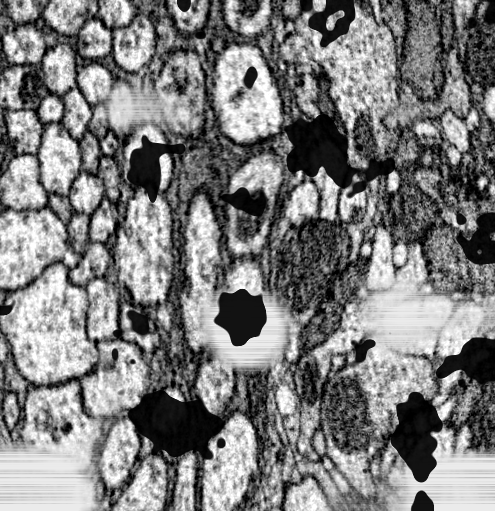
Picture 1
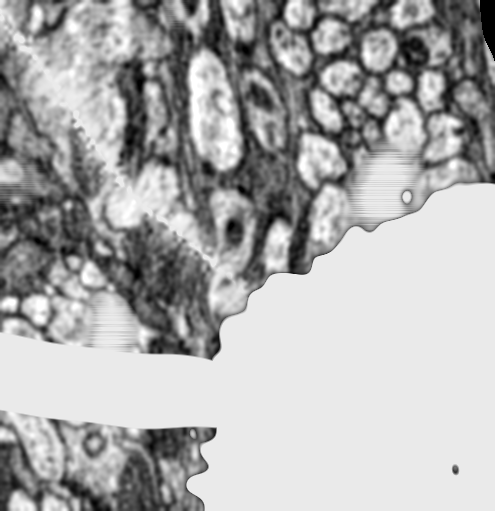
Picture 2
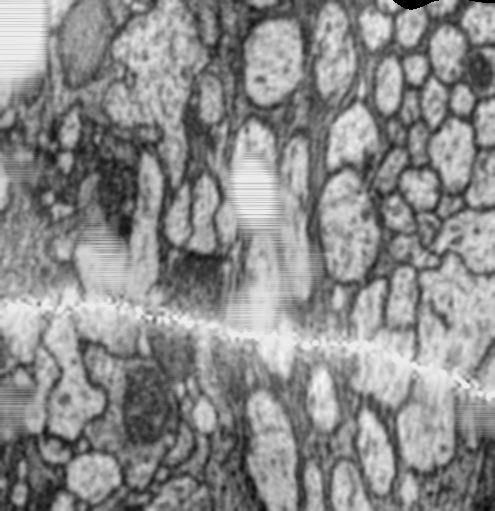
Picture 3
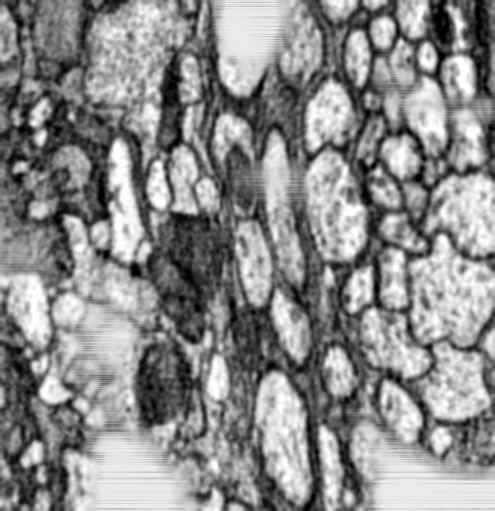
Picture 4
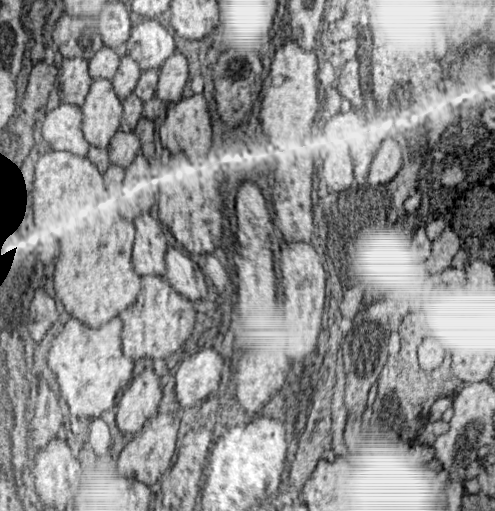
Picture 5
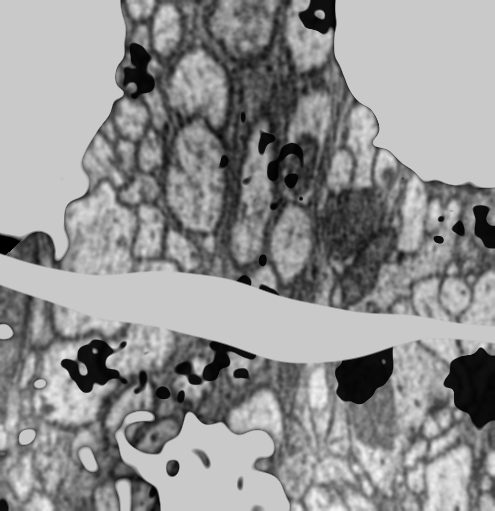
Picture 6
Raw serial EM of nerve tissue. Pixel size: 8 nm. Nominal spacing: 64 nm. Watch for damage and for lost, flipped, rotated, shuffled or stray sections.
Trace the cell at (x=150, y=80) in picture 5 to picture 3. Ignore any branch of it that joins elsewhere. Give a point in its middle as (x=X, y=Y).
(x=409, y=112)

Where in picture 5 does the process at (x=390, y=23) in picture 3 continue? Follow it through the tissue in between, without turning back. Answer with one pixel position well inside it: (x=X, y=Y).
(x=194, y=16)

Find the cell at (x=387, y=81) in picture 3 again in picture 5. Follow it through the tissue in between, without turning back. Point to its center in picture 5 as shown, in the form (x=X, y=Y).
(x=173, y=77)

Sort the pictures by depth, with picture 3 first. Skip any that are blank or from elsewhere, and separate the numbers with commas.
3, 4, 6, 1, 2, 5

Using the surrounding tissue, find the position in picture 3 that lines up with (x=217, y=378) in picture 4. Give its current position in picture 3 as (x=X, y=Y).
(x=204, y=409)

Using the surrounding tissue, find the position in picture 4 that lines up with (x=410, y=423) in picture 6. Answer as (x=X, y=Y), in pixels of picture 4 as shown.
(x=119, y=409)

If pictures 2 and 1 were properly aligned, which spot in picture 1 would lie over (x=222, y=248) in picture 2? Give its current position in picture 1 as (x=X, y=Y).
(x=261, y=233)

